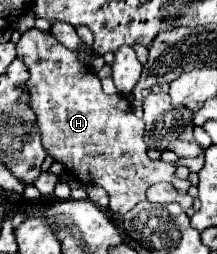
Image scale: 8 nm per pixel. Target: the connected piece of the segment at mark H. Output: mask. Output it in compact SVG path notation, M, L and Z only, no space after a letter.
M29 28L21 34L17 42L17 56L21 56L29 68L31 78L27 80L27 92L29 92L29 104L37 116L37 126L41 130L43 148L47 156L51 156L55 162L61 162L65 170L75 176L81 184L99 184L109 194L109 210L115 214L127 214L137 202L145 200L145 192L151 184L157 182L169 182L177 190L187 192L191 182L185 178L177 178L175 170L177 166L173 162L165 162L162 159L152 160L147 156L147 146L143 142L145 124L143 120L133 112L131 102L123 94L105 94L101 90L101 82L95 78L89 66L77 62L73 56L73 50L65 48L61 42L57 42L49 32L41 32L37 28Z

